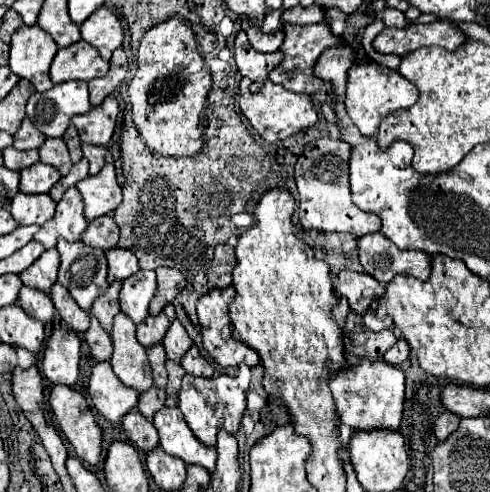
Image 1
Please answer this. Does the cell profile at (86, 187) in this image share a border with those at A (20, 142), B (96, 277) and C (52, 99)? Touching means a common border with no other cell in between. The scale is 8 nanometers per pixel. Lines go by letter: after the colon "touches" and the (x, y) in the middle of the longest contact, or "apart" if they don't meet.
A: apart
B: apart
C: apart

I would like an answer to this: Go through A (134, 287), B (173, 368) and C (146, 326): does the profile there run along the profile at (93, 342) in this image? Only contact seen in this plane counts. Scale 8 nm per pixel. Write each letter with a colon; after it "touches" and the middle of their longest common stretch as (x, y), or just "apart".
A: apart
B: apart
C: apart

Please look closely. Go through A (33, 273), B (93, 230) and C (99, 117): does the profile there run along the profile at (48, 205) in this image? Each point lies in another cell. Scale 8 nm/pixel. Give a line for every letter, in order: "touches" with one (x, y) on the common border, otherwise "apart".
A: apart
B: apart
C: apart

